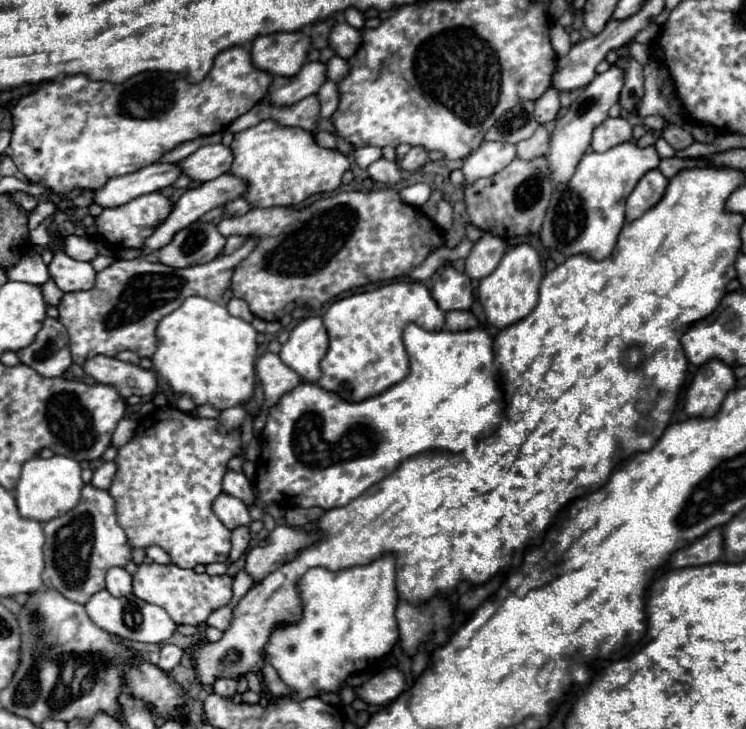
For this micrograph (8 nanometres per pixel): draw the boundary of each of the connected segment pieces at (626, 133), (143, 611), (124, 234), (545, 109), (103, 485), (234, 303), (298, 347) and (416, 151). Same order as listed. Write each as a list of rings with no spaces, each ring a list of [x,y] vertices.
[[[607,117],[599,127],[595,127],[591,147],[593,147],[593,151],[605,151],[605,149],[611,149],[613,145],[617,145],[621,141],[629,141],[629,139],[631,139],[629,121],[623,117],[615,117],[615,119]]]
[[[107,589],[95,593],[95,595],[85,603],[85,611],[87,611],[89,619],[91,619],[97,627],[101,627],[101,629],[105,629],[105,631],[109,631],[109,633],[113,633],[113,635],[117,635],[117,637],[123,637],[123,639],[127,639],[127,641],[163,643],[163,641],[167,641],[167,639],[175,633],[175,629],[177,629],[175,621],[167,615],[167,611],[165,611],[163,607],[151,605],[151,603],[147,603],[147,601],[135,597],[135,595],[113,597]]]
[[[155,191],[155,193],[147,193],[141,197],[135,197],[129,203],[123,203],[119,207],[107,207],[101,211],[101,215],[95,217],[95,227],[97,227],[97,237],[105,243],[111,243],[115,247],[135,247],[135,249],[143,249],[145,239],[153,235],[153,231],[169,217],[171,213],[171,201]]]
[[[547,89],[537,101],[535,101],[535,111],[533,111],[533,117],[537,123],[547,123],[547,121],[553,121],[559,113],[561,105],[559,105],[559,93],[557,89]]]
[[[107,461],[107,463],[103,463],[103,465],[95,471],[91,485],[99,487],[99,489],[109,489],[109,487],[111,487],[111,481],[113,481],[113,477],[115,477],[115,471],[117,471],[115,461]]]
[[[233,297],[233,299],[227,303],[227,311],[229,311],[231,315],[235,315],[235,317],[245,319],[245,321],[251,321],[251,319],[253,319],[253,313],[249,311],[247,303],[245,303],[243,299],[237,299],[237,297]]]
[[[311,315],[295,325],[279,357],[285,365],[297,371],[303,379],[317,381],[321,377],[319,361],[325,357],[327,347],[329,347],[327,329],[321,317]]]
[[[411,147],[411,151],[405,155],[405,159],[399,161],[399,167],[407,169],[407,171],[415,171],[415,169],[423,167],[429,161],[431,161],[429,153],[423,147]]]

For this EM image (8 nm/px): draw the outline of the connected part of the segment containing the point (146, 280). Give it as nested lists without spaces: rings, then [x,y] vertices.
[[[249,237],[231,255],[221,255],[213,259],[213,263],[193,265],[185,269],[149,263],[145,257],[133,261],[119,259],[97,273],[93,289],[65,293],[59,303],[59,321],[69,331],[69,347],[73,361],[83,365],[89,357],[115,357],[123,349],[129,349],[139,357],[151,359],[157,349],[157,323],[171,311],[179,309],[181,303],[191,295],[199,295],[219,303],[223,293],[231,285],[233,269],[255,249],[257,241],[257,237]]]

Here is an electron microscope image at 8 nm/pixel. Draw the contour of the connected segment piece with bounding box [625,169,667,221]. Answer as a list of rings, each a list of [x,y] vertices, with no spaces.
[[[659,169],[645,173],[637,183],[637,187],[633,189],[633,193],[627,197],[625,219],[635,221],[637,217],[641,217],[641,213],[645,213],[663,197],[665,187],[667,187],[667,179],[661,175]]]

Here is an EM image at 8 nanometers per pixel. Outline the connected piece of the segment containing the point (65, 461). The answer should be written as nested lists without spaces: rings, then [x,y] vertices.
[[[53,455],[49,459],[33,457],[23,465],[21,479],[15,487],[17,507],[23,517],[33,517],[35,521],[51,521],[55,517],[71,511],[81,497],[83,481],[81,481],[81,465],[65,455]]]

